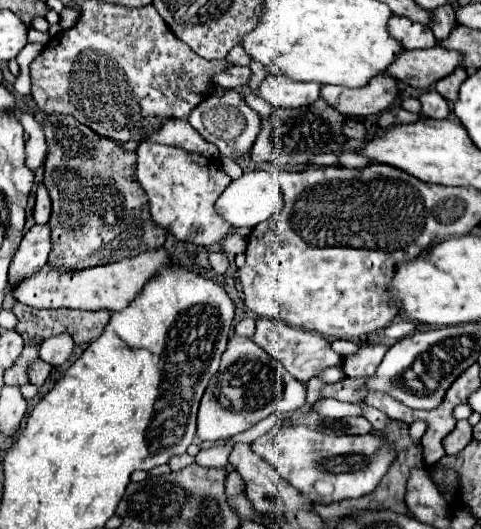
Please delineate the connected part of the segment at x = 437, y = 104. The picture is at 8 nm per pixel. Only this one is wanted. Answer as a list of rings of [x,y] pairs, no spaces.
[[[436,90],[424,92],[418,100],[422,104],[420,116],[424,116],[424,118],[446,118],[450,114],[446,100]]]

